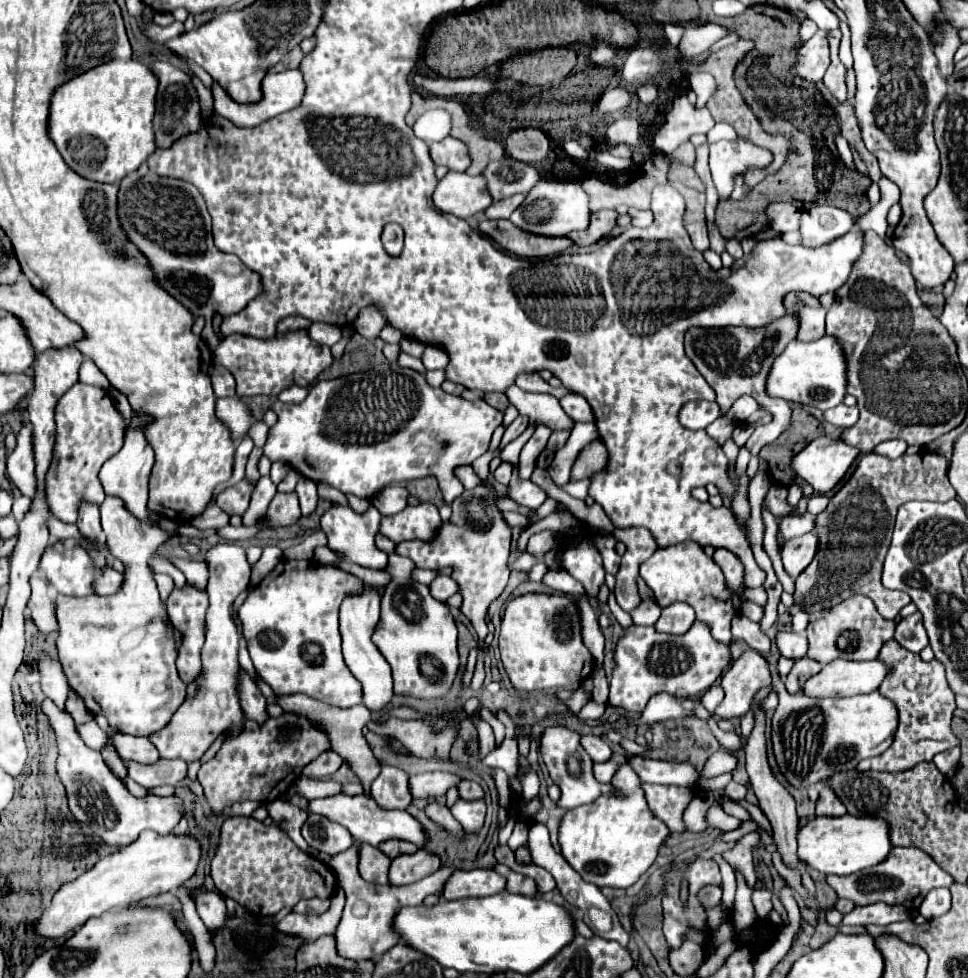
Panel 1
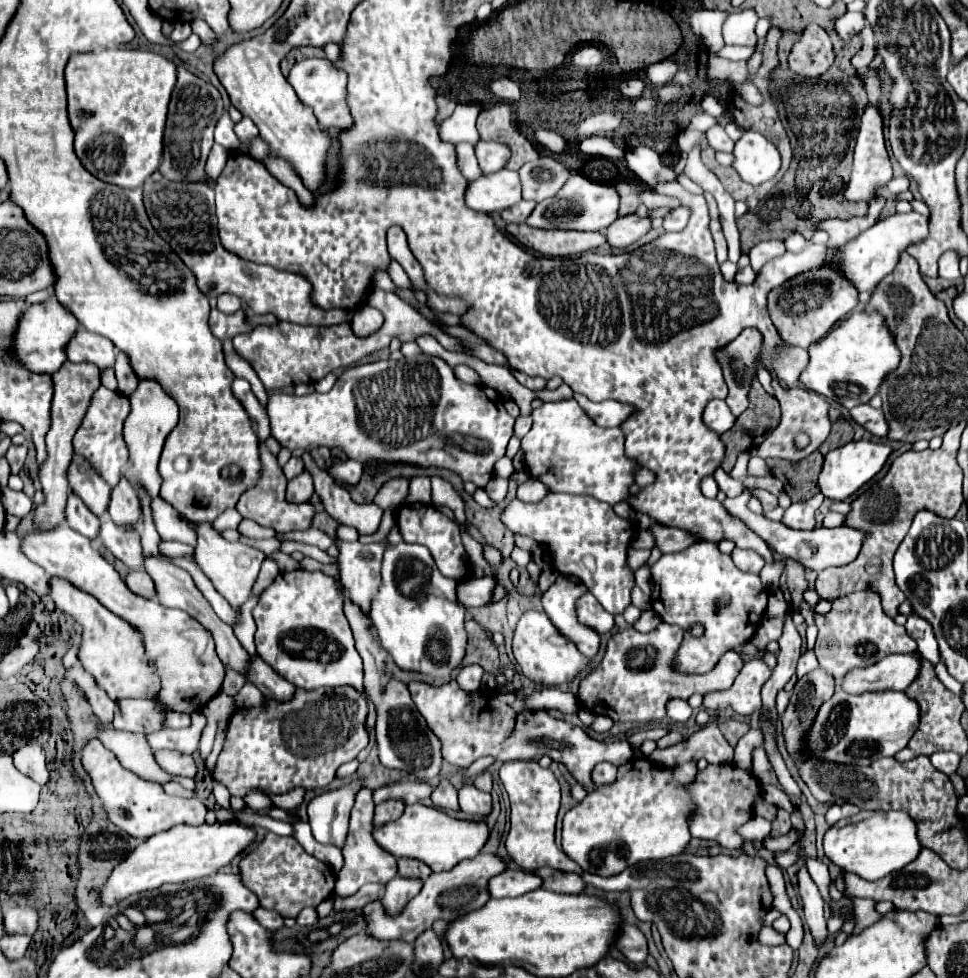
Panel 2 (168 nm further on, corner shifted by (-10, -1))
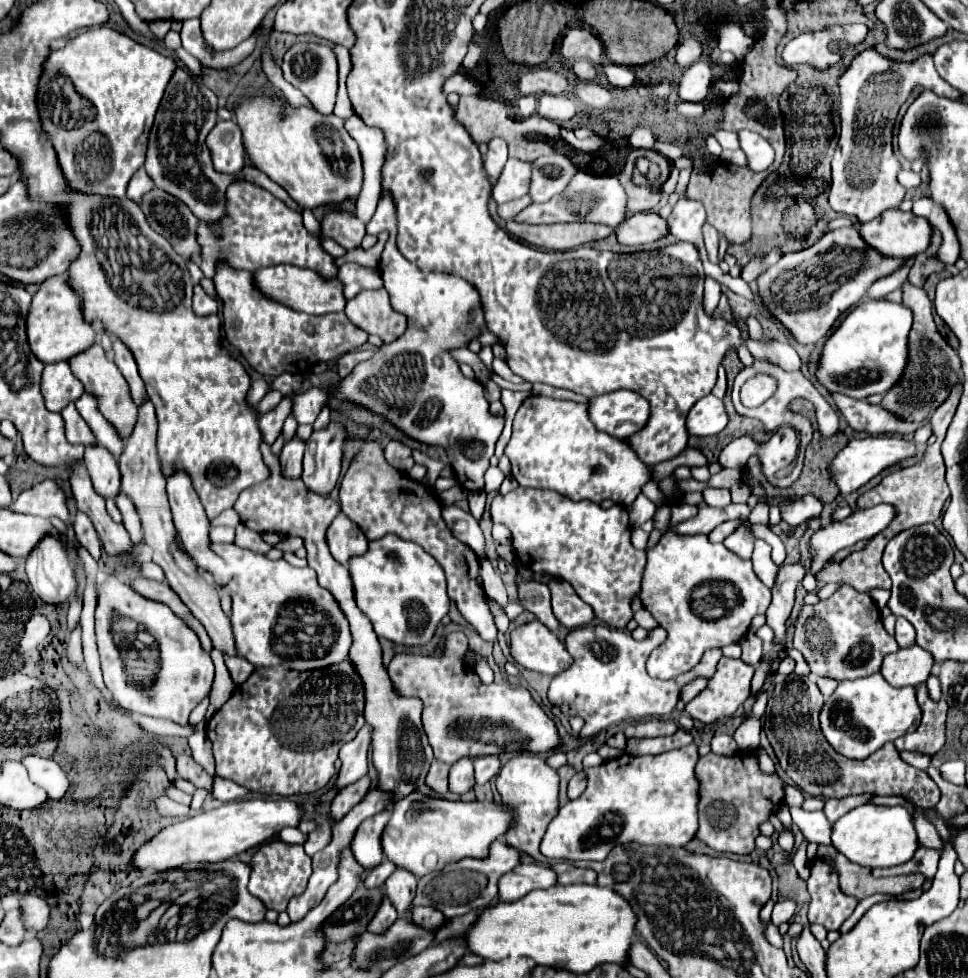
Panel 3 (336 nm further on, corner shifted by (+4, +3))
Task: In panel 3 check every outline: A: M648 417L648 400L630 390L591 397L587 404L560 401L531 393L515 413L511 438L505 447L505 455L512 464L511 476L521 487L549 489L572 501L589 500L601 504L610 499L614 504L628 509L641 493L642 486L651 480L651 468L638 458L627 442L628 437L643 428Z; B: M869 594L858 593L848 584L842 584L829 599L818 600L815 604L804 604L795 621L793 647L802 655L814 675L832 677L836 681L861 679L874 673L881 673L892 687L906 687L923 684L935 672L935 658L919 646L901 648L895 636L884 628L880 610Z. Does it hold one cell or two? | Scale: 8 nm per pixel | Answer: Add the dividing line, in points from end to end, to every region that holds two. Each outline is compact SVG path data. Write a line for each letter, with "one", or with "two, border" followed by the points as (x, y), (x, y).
A: two, border (587, 404), (588, 419), (599, 430), (626, 440)
B: two, border (901, 648), (890, 652), (882, 659), (879, 671)

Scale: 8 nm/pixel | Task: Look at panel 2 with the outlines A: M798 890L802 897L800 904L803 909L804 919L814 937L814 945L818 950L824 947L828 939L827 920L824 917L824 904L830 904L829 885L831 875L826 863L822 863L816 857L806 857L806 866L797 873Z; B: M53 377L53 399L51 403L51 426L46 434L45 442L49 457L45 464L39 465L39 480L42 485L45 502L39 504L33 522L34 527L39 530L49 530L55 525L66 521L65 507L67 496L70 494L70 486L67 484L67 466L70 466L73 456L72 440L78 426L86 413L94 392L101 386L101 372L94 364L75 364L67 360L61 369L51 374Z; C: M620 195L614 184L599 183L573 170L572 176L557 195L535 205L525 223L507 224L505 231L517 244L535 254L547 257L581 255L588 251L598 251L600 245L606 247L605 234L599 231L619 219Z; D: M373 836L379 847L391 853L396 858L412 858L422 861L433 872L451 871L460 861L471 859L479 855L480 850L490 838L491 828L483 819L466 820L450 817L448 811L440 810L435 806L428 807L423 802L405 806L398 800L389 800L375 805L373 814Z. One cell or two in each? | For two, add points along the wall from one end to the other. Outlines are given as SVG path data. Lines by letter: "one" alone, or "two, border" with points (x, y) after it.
A: two, border (805, 867), (815, 885), (825, 902)
B: one
C: two, border (525, 223), (546, 229), (562, 228), (598, 232)
D: two, border (405, 806), (400, 816), (395, 820), (382, 827), (374, 827)

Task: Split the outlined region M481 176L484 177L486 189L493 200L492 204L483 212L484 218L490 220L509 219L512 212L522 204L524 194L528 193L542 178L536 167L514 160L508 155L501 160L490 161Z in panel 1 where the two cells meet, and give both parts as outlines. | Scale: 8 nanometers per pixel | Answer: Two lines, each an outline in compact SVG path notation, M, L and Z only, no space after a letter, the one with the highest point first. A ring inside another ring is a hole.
M508 155L501 160L490 161L481 176L493 201L528 193L542 178L536 167Z
M525 193L514 194L513 196L503 198L502 200L493 201L485 212L485 219L498 220L509 219L512 212L522 204Z

